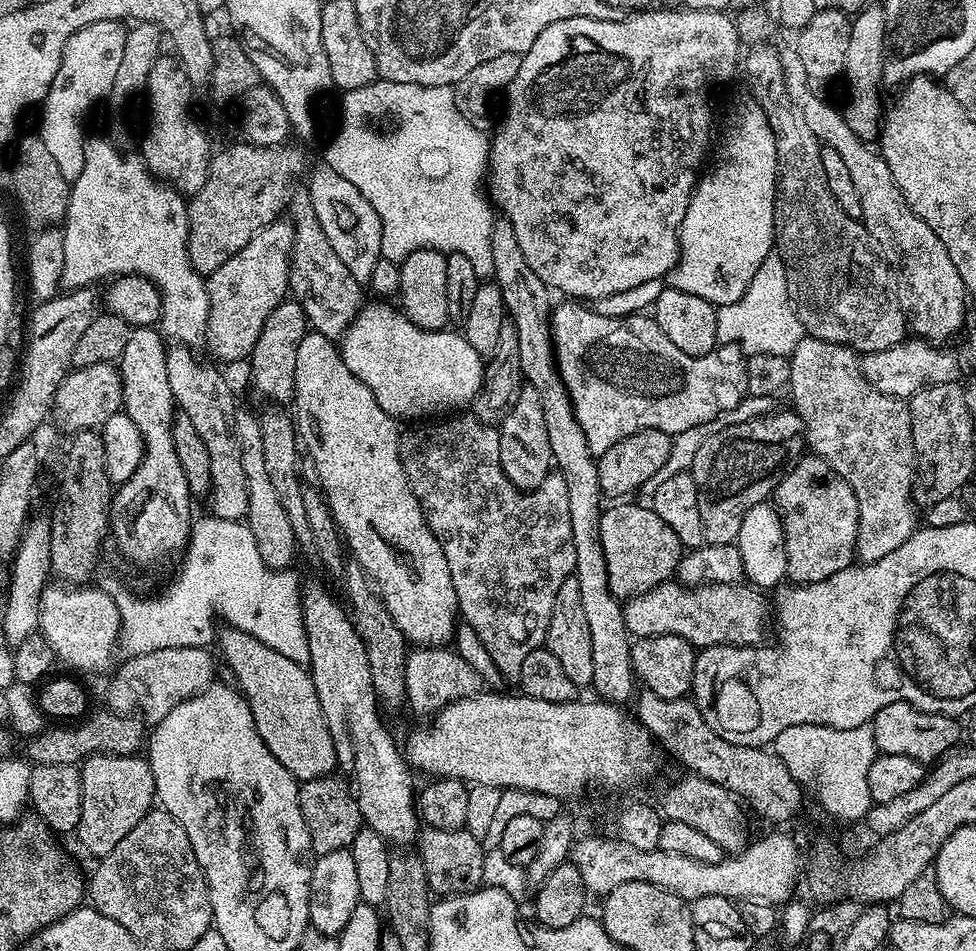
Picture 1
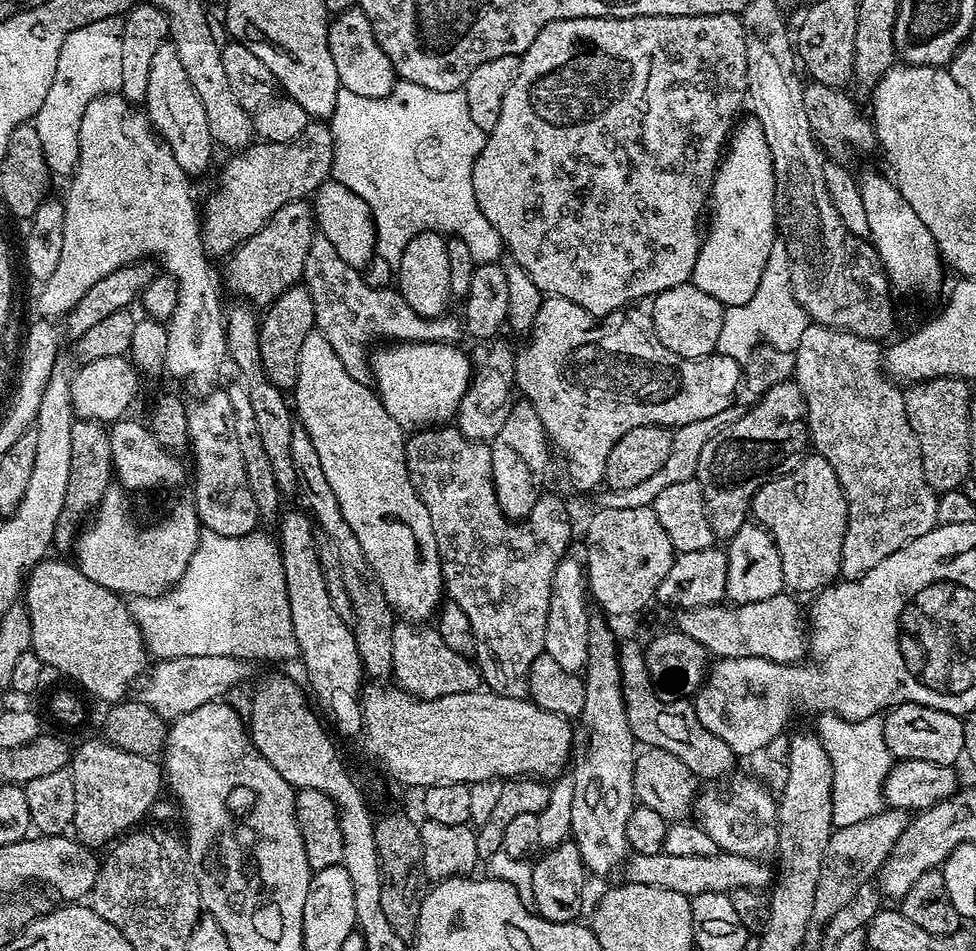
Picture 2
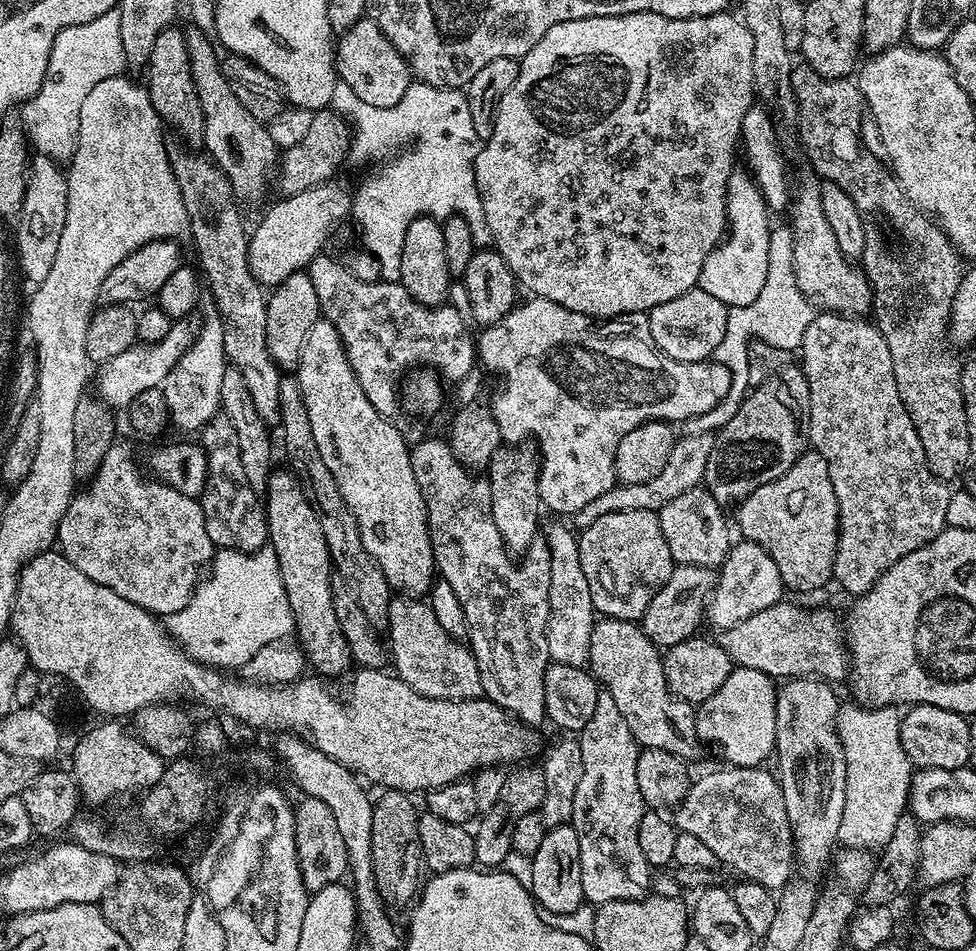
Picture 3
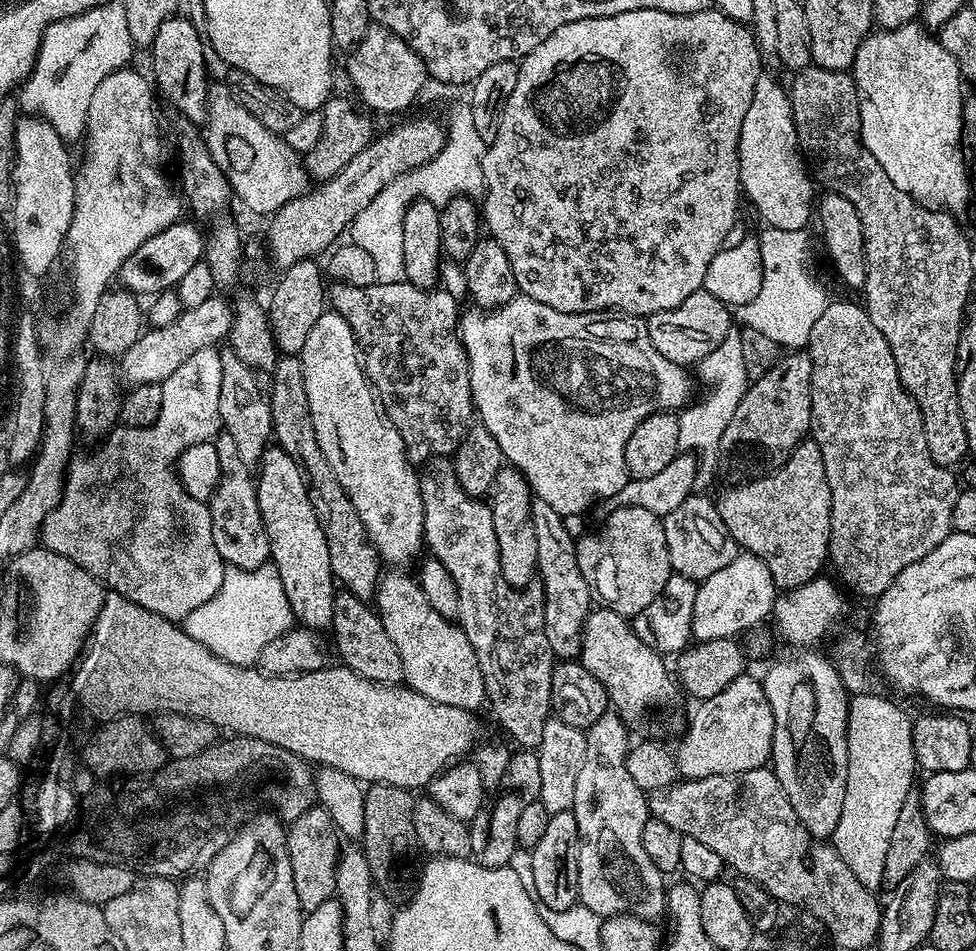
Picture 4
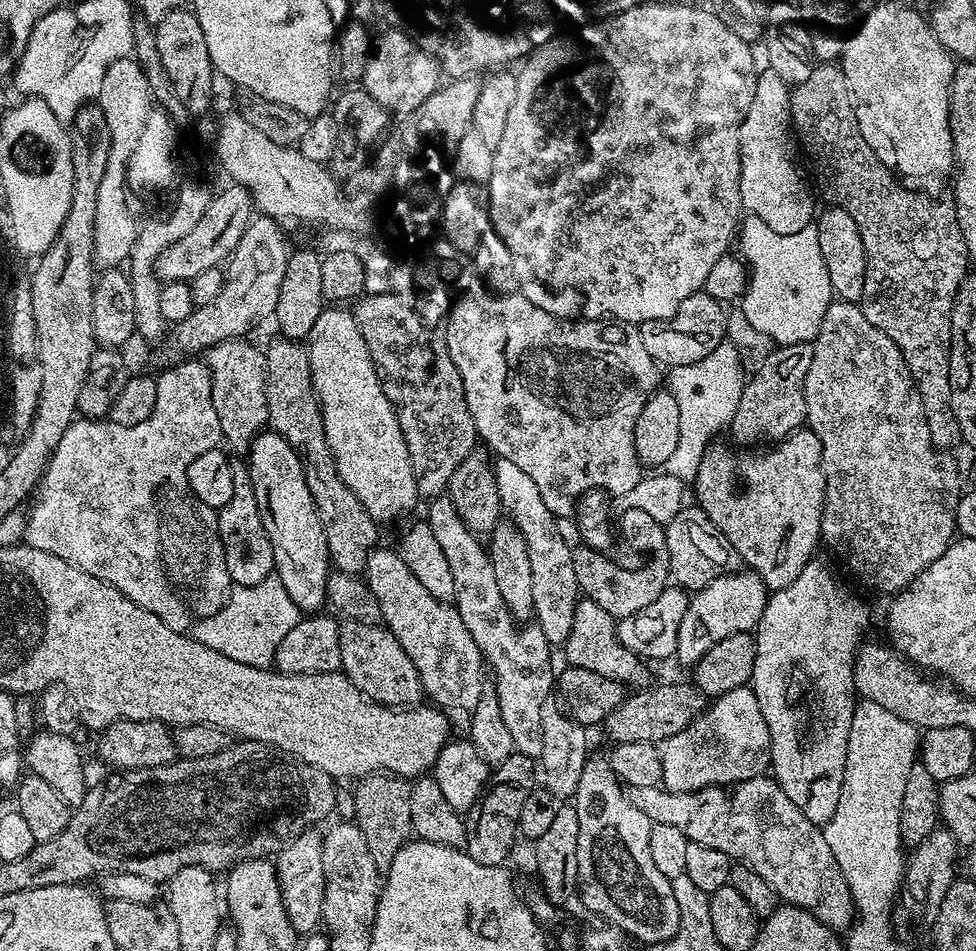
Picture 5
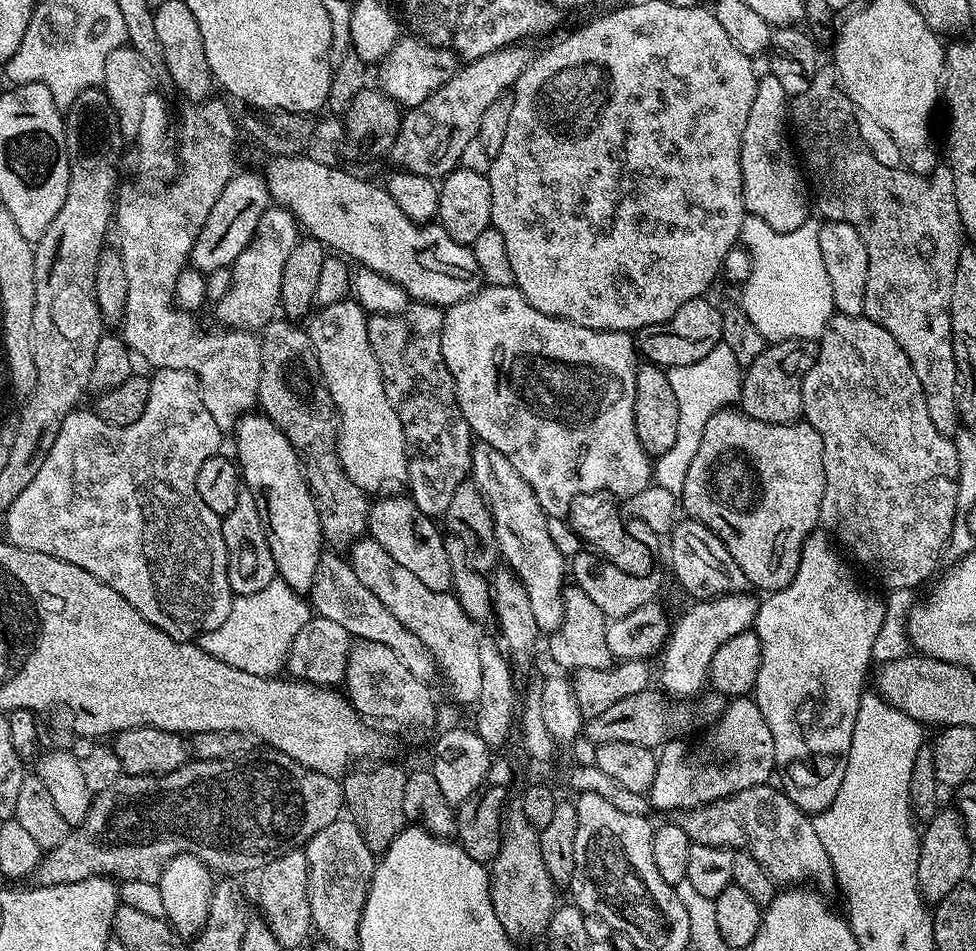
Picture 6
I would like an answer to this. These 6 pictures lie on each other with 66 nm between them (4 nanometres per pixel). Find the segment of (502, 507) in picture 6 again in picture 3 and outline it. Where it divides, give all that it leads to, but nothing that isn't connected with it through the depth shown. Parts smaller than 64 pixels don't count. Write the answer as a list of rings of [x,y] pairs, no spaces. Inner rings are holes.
[[[567,523],[564,524],[550,525],[546,535],[550,550],[550,614],[546,642],[555,663],[583,668],[588,662],[590,634],[598,616],[590,598],[590,582],[586,582],[586,574],[582,571],[580,541],[573,529]]]

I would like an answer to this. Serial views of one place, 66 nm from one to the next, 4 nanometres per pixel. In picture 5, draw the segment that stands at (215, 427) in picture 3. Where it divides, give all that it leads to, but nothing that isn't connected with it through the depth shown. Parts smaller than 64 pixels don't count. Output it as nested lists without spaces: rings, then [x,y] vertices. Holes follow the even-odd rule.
[[[243,459],[232,460],[234,470],[234,496],[226,506],[217,511],[218,534],[225,548],[225,562],[233,585],[249,588],[274,572],[274,550],[270,538],[262,526],[262,514],[258,514],[258,498],[254,498],[254,486]]]

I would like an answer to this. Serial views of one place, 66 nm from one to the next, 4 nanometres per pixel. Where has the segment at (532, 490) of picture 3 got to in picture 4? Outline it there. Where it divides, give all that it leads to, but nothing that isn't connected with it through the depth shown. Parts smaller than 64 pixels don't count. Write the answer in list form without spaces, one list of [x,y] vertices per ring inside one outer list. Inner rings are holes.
[[[501,467],[490,494],[492,532],[498,542],[499,565],[502,576],[512,588],[524,589],[536,576],[538,542],[531,523],[532,501],[534,499],[528,480],[516,468]]]

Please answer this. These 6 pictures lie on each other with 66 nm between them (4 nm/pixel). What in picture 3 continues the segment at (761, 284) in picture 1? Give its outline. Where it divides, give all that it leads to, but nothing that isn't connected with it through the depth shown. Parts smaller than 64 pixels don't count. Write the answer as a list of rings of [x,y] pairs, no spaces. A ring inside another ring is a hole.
[[[773,227],[770,234],[770,254],[766,266],[766,286],[762,286],[762,294],[750,302],[750,306],[741,308],[729,308],[726,318],[726,335],[722,342],[718,342],[715,363],[726,366],[732,375],[732,388],[726,394],[726,398],[714,410],[706,410],[706,414],[696,416],[687,421],[686,428],[689,433],[715,433],[738,410],[740,401],[749,391],[748,375],[746,374],[746,350],[752,340],[770,342],[770,346],[782,346],[782,350],[795,353],[799,349],[802,338],[806,334],[806,326],[810,326],[814,315],[814,305],[811,300],[802,294],[798,288],[796,275],[794,274],[794,238],[791,227]]]

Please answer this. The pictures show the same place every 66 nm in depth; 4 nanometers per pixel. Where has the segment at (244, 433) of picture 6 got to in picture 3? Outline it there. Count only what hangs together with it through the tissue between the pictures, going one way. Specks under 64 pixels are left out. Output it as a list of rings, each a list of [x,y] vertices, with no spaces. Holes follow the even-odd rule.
[[[273,471],[268,479],[268,490],[262,503],[268,523],[268,544],[278,558],[278,570],[282,574],[282,586],[286,586],[286,602],[290,602],[294,636],[303,649],[305,661],[313,673],[324,678],[340,676],[354,661],[346,638],[342,638],[342,626],[334,614],[332,578],[334,569],[326,537],[322,534],[322,522],[314,506],[306,498],[299,479],[291,471]]]

